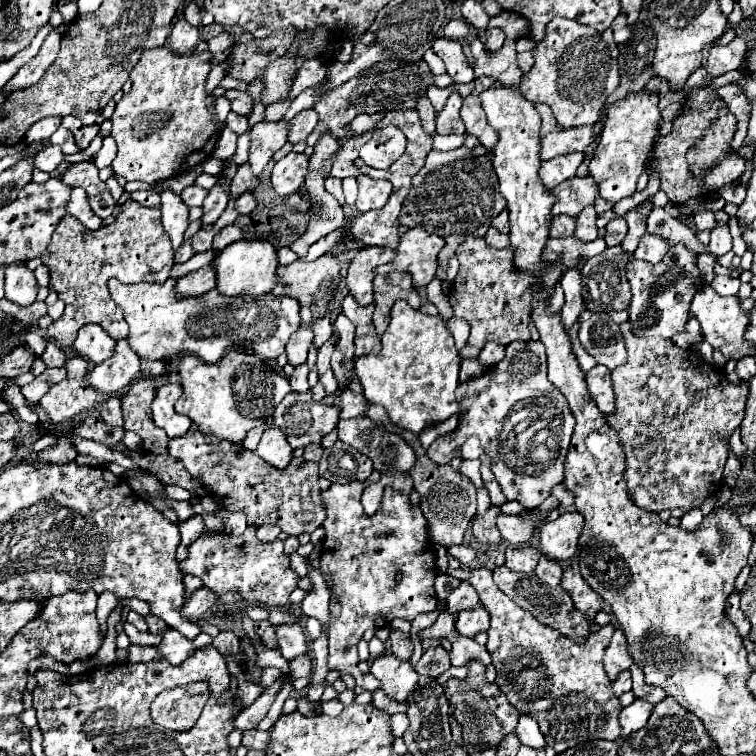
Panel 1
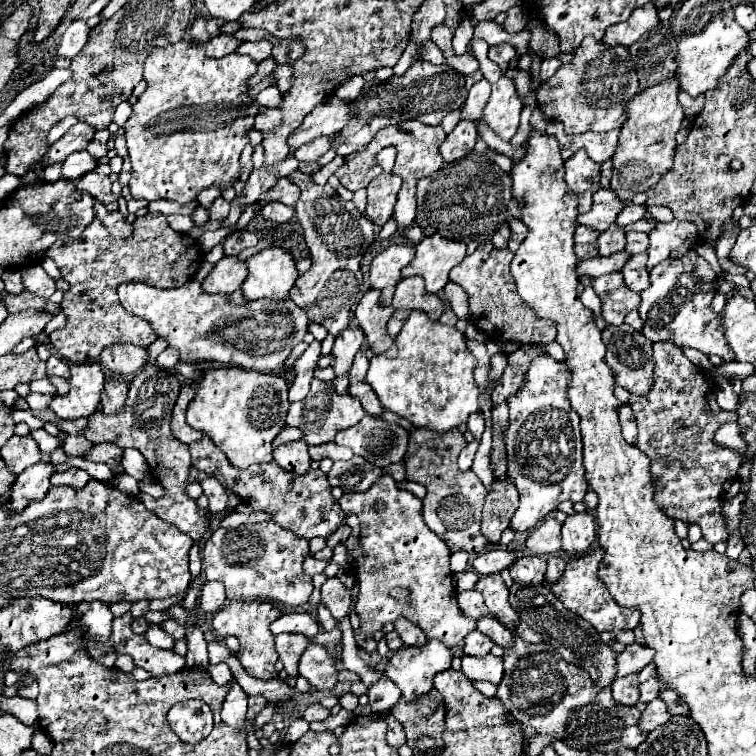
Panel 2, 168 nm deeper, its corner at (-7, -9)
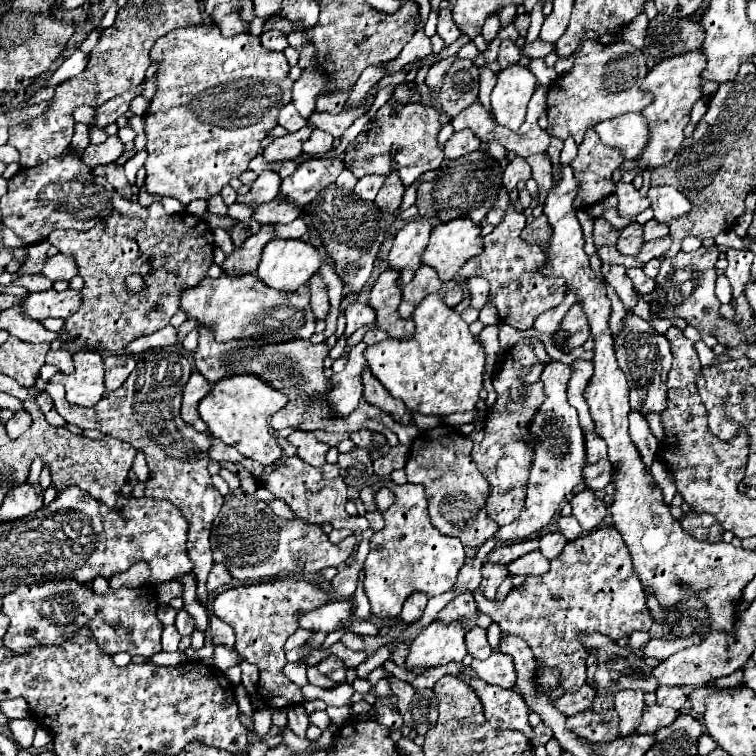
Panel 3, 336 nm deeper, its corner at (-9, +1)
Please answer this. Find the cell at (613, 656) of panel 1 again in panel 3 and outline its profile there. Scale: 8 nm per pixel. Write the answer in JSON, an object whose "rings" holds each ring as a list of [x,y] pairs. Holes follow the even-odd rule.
{"rings":[[[619,690],[613,698],[613,708],[619,714],[619,738],[635,734],[641,724],[641,714],[645,708],[643,692],[639,690]]]}

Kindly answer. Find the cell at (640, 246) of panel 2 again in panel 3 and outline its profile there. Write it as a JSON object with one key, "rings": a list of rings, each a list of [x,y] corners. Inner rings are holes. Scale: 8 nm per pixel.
{"rings":[[[649,220],[649,222],[643,226],[643,230],[645,230],[645,238],[647,238],[647,240],[663,238],[663,236],[669,234],[669,226],[665,226],[665,224],[657,222],[657,220]]]}

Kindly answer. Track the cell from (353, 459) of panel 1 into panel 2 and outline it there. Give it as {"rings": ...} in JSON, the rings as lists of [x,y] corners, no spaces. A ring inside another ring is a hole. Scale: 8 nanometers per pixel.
{"rings":[[[353,456],[345,462],[335,462],[327,478],[331,486],[343,488],[343,492],[365,492],[383,474],[381,468],[367,462],[361,456]]]}

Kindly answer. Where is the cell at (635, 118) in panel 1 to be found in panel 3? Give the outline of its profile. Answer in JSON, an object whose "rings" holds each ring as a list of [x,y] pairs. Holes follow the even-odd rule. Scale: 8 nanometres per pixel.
{"rings":[[[693,50],[689,54],[677,54],[677,56],[661,60],[645,76],[643,90],[653,92],[653,102],[643,110],[643,116],[651,122],[651,142],[647,144],[647,150],[643,152],[643,158],[637,160],[641,170],[643,168],[655,170],[655,168],[667,164],[677,154],[677,150],[685,138],[683,130],[689,124],[691,108],[703,96],[701,72],[705,70],[705,66],[707,66],[705,54],[701,50]]]}

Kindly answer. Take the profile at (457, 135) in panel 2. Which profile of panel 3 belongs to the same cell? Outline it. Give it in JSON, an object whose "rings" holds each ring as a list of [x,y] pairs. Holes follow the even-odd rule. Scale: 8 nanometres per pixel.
{"rings":[[[461,130],[461,132],[453,134],[453,138],[445,144],[443,152],[445,152],[447,160],[455,160],[455,158],[461,158],[469,152],[475,152],[479,146],[481,146],[479,138],[475,138],[469,130]]]}

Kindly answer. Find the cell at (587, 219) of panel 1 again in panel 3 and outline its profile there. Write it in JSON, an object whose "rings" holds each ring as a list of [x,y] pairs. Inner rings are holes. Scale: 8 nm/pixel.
{"rings":[[[631,222],[627,228],[621,230],[617,248],[619,248],[619,252],[623,252],[623,254],[637,256],[639,250],[641,250],[641,246],[643,246],[643,242],[645,242],[645,238],[643,238],[643,226],[637,224],[637,222]]]}

